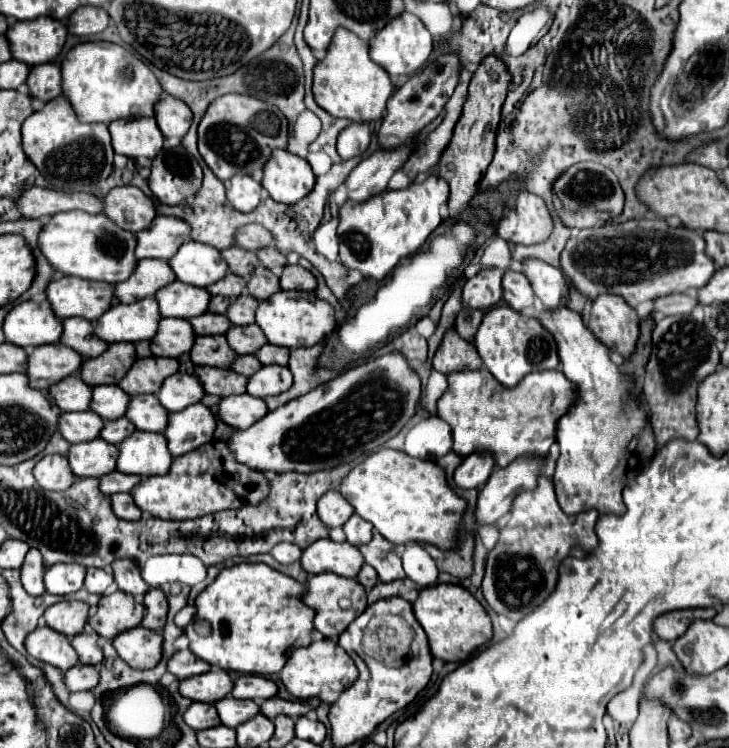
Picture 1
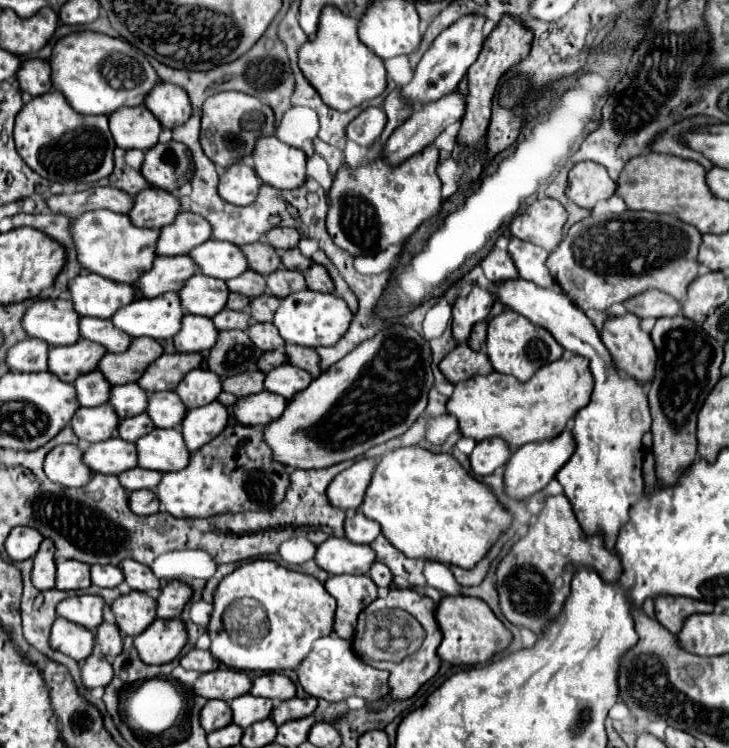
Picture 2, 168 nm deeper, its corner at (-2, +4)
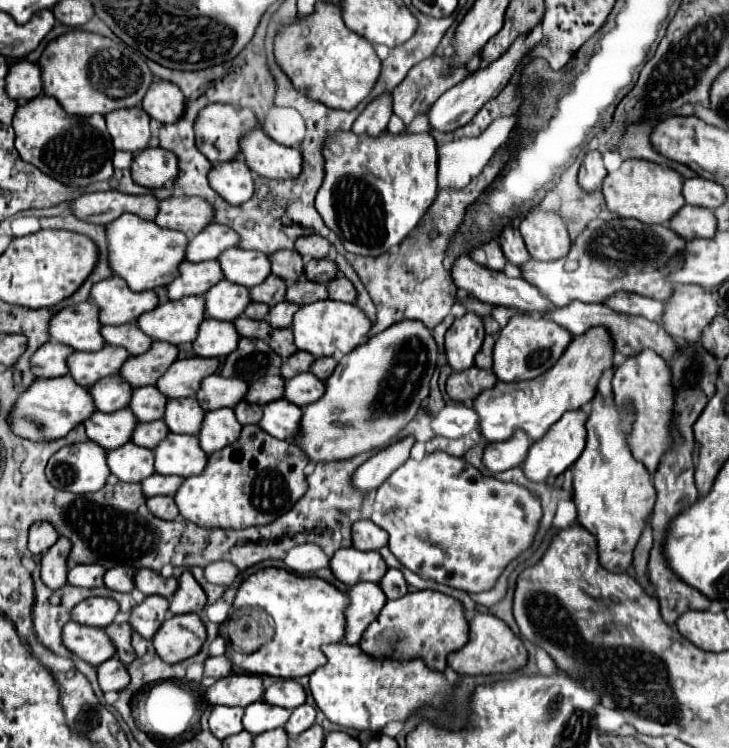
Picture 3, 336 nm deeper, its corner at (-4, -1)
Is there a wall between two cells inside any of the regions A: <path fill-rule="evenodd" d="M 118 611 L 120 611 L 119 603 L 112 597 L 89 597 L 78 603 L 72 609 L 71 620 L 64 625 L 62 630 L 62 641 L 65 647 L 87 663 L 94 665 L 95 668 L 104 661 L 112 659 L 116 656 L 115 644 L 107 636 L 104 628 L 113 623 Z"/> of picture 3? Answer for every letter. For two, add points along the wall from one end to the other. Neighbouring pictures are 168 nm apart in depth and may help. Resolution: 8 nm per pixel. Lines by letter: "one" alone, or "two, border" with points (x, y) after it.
A: two, border (71, 620), (87, 625), (103, 629)

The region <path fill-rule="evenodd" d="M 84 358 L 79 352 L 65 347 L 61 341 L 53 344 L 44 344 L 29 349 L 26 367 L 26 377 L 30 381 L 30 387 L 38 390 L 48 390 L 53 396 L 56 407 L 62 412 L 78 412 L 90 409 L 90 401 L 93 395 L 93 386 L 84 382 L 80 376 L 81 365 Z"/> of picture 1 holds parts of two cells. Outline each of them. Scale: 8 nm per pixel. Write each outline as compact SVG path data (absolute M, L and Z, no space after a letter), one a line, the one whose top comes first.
M61 341L29 349L26 377L30 387L48 390L70 374L80 373L84 358Z
M80 373L70 374L59 383L48 388L56 407L62 412L78 412L90 409L93 386L81 379Z

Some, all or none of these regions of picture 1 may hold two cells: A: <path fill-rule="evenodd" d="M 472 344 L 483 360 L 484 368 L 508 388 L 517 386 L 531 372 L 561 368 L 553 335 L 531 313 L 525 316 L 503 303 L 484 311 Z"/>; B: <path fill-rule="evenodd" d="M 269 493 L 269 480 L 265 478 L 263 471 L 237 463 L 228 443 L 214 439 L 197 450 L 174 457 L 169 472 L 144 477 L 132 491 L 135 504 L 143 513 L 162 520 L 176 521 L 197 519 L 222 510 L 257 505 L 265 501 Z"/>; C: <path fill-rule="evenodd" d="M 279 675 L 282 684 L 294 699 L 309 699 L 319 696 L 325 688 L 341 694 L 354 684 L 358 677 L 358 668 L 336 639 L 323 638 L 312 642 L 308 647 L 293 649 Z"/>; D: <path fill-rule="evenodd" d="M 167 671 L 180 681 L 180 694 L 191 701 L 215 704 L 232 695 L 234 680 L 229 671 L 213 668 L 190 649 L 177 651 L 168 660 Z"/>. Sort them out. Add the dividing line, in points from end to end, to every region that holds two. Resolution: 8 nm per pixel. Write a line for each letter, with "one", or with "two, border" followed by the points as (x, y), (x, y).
A: one
B: one
C: one
D: two, border (213, 668), (197, 675), (184, 677), (180, 681)

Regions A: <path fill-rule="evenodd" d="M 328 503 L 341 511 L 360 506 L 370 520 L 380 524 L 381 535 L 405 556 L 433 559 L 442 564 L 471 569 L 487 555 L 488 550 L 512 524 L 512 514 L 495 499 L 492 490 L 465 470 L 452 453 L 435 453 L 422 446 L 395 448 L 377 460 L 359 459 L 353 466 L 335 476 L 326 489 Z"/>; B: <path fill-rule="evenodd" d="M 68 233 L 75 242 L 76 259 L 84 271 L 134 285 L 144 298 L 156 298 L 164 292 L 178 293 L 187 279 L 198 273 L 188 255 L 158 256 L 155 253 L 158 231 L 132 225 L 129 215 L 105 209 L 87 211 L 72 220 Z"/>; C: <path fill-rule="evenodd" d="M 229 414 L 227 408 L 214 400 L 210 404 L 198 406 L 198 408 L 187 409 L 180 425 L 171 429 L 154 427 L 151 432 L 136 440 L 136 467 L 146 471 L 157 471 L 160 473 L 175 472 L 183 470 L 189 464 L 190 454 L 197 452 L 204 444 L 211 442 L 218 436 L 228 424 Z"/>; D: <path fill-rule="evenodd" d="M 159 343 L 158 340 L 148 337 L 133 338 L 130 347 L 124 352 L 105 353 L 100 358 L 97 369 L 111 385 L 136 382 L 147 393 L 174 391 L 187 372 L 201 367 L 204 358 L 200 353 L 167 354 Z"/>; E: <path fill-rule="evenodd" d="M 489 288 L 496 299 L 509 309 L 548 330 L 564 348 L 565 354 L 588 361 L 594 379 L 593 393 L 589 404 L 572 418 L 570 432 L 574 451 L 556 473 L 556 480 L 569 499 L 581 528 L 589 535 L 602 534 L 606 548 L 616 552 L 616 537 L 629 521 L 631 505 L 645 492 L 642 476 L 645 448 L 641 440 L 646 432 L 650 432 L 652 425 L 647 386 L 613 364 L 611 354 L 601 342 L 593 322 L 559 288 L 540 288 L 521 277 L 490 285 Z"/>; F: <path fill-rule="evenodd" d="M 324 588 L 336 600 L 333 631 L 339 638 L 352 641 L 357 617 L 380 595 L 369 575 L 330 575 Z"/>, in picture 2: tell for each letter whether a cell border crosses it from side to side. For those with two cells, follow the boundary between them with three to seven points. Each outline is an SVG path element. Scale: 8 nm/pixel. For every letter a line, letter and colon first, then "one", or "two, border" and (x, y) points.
A: two, border (374, 460), (371, 477), (363, 492), (360, 507)
B: two, border (157, 256), (152, 261), (151, 267), (135, 281), (135, 285)
C: two, border (179, 426), (179, 434), (183, 438), (183, 445), (190, 453)
D: two, border (163, 353), (146, 366), (136, 382)
E: one
F: one

